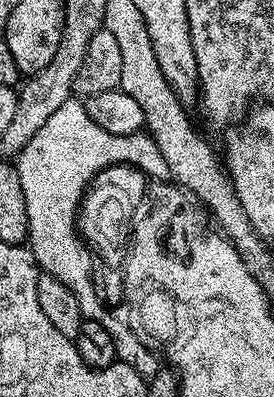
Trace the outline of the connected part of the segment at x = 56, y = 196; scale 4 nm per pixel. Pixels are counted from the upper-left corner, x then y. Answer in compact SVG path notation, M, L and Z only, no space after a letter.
M71 98L32 134L32 138L22 147L16 156L16 167L20 174L20 187L24 190L24 202L28 206L28 247L34 256L34 262L42 272L52 274L52 278L60 278L72 294L76 294L76 302L80 302L83 317L100 322L108 334L112 334L112 342L116 346L116 357L121 363L132 366L144 378L155 376L160 370L159 353L153 352L130 329L125 319L113 316L109 307L96 298L91 277L91 263L88 262L88 251L79 248L81 238L75 228L72 210L78 210L76 200L78 193L88 189L92 179L105 168L121 164L123 161L137 161L143 168L159 176L170 175L168 163L160 154L156 142L146 130L124 134L110 134L102 130L89 117L85 103L81 99Z

